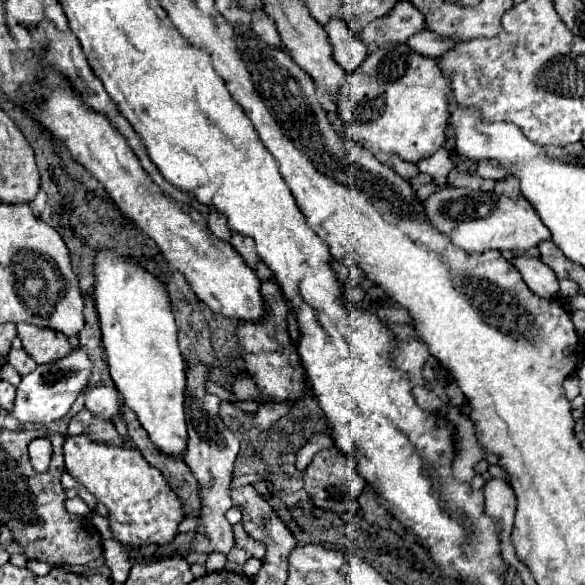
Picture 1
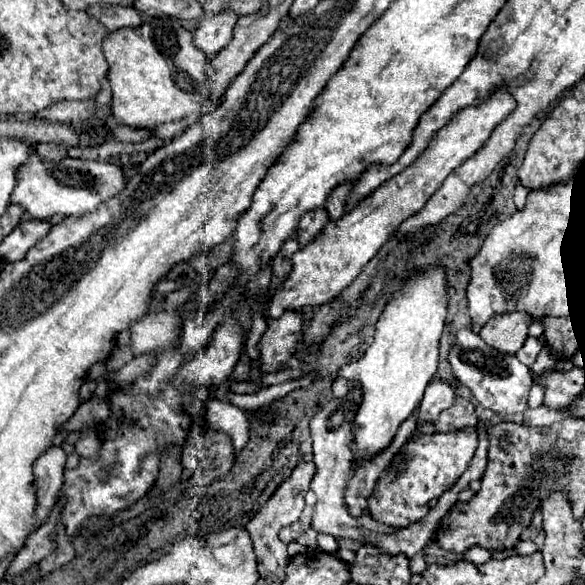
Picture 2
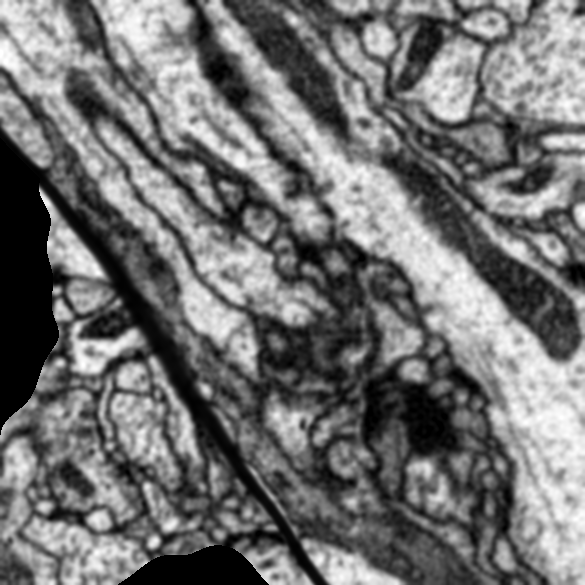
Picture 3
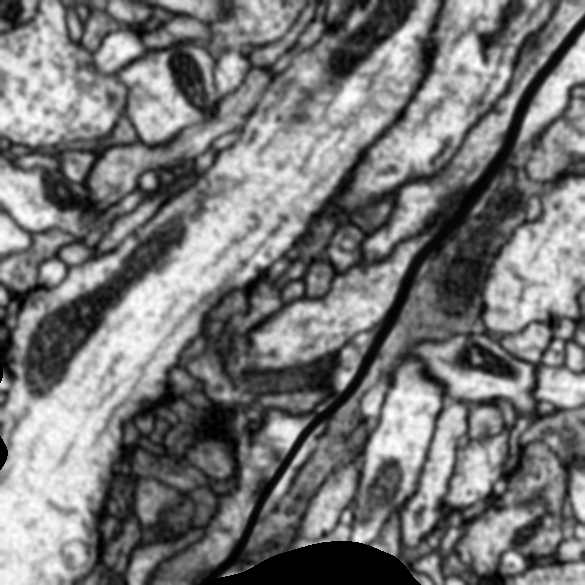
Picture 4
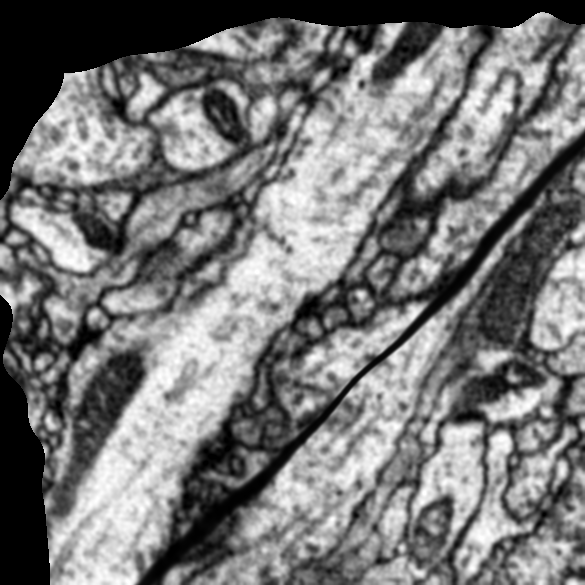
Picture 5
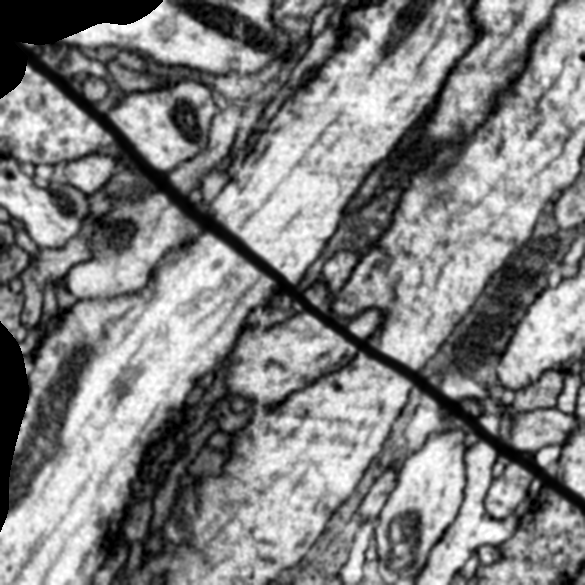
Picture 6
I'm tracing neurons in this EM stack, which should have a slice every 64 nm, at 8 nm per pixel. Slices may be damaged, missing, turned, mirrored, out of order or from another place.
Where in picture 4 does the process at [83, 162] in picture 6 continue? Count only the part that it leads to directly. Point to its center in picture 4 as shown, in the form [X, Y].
[76, 165]

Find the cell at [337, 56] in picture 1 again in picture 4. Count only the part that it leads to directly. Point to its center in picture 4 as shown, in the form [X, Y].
[230, 71]

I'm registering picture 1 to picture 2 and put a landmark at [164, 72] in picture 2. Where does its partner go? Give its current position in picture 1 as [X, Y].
[399, 98]

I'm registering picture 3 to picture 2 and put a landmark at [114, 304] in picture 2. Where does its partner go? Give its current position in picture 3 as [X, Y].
[455, 310]

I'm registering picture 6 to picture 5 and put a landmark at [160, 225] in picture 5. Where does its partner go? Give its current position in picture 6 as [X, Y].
[140, 196]

